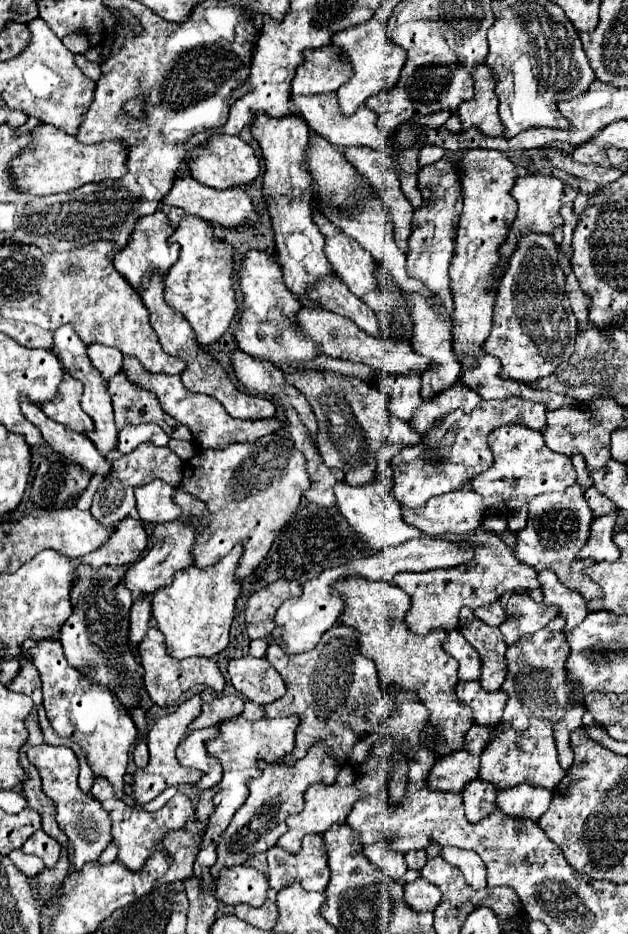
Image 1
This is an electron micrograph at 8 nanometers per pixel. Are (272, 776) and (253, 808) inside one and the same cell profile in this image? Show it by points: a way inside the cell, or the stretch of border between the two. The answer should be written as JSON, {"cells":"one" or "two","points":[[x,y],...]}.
{"cells":"one","points":[[259,793]]}

